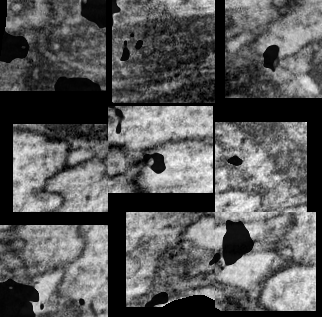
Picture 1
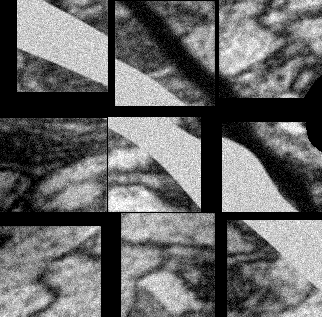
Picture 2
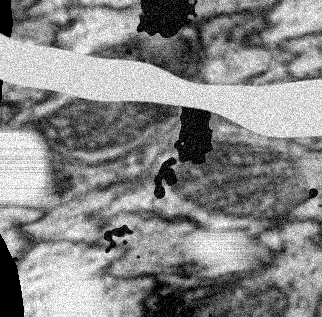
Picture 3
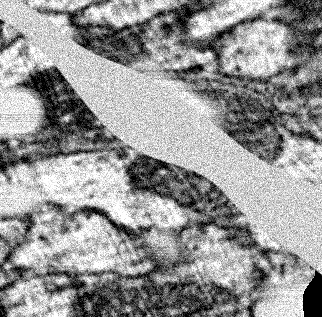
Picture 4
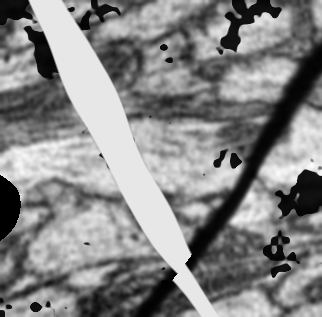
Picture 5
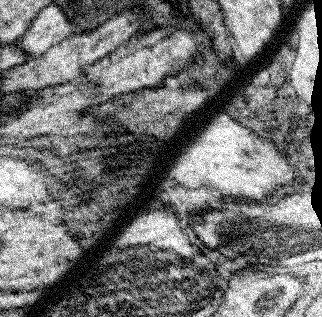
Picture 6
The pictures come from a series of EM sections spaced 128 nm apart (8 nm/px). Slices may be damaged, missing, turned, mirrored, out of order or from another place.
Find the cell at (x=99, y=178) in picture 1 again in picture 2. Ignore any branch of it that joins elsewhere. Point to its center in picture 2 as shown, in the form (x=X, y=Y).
(x=6, y=282)

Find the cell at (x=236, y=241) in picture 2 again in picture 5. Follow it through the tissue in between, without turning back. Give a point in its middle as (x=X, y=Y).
(x=84, y=230)

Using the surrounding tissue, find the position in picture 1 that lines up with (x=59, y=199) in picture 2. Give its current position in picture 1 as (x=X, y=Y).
(x=83, y=179)

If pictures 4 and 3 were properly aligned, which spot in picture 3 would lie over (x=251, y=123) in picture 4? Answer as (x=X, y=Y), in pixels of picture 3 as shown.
(x=278, y=171)

